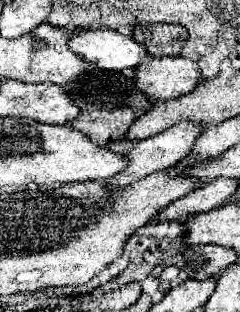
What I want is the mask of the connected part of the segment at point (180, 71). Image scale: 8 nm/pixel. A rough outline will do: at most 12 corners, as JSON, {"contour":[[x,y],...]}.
{"contour":[[183,56],[145,58],[135,86],[163,102],[199,84],[197,66]]}

